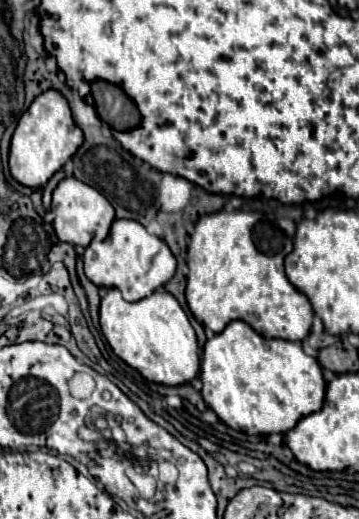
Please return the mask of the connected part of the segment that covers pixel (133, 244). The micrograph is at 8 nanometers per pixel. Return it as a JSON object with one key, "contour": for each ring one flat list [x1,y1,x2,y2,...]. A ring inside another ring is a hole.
{"contour":[[116,219,110,235,104,241,92,241,82,259,84,273,96,287,120,289,126,301,140,301,152,295,156,289,164,287,176,271,176,259,168,245,156,235,150,235,138,221,130,219]]}

